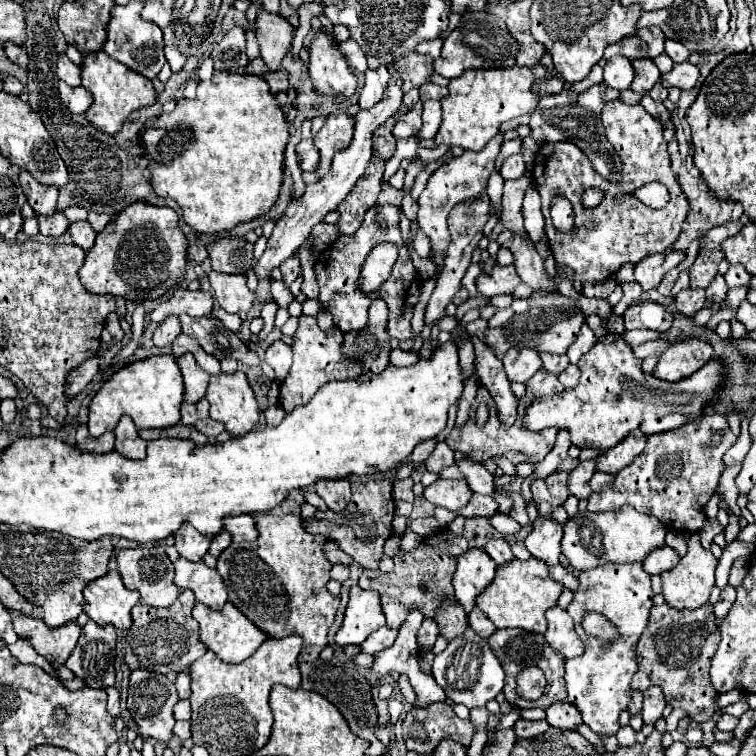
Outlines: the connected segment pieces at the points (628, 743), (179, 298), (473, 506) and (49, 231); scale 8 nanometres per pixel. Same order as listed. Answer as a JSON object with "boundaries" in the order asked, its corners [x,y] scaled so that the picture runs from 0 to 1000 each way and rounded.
{"boundaries":[[[[833,959],[820,962],[820,967],[815,970],[815,978],[817,978],[820,988],[836,988],[841,983],[841,967]]],[[[235,382],[220,401],[209,403],[198,422],[204,427],[214,427],[222,417],[241,417],[249,414],[251,419],[272,419],[283,406],[283,393],[275,385],[251,385],[251,382]]],[[[627,652],[622,665],[616,671],[611,671],[606,679],[619,687],[619,684],[651,684],[656,676],[659,676],[659,665],[651,657]]],[[[71,282],[69,287],[53,287],[50,284],[50,295],[53,295],[53,308],[56,311],[66,311],[66,313],[79,313],[90,306],[93,292],[85,287],[85,282]]]]}

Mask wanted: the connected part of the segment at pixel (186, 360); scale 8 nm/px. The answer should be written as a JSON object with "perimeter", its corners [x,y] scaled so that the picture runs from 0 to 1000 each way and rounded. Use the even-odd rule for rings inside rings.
{"perimeter":[[[243,467],[241,472],[235,472],[235,483],[238,483],[241,499],[243,499],[243,512],[246,512],[243,530],[262,533],[262,528],[272,522],[278,496],[259,483],[254,467]]]}

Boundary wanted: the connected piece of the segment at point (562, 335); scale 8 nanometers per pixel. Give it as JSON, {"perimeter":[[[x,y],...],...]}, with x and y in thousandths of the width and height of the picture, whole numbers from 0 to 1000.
{"perimeter":[[[743,393],[738,396],[735,403],[722,403],[722,406],[704,406],[698,414],[693,417],[680,417],[667,433],[661,435],[646,435],[640,440],[640,454],[648,456],[659,472],[667,472],[667,467],[675,459],[704,459],[712,464],[722,464],[722,467],[738,467],[746,470],[751,464],[751,459],[762,451],[765,443],[754,443],[757,440],[767,440],[767,433],[772,430],[772,411],[765,409],[765,401],[759,396]]]}

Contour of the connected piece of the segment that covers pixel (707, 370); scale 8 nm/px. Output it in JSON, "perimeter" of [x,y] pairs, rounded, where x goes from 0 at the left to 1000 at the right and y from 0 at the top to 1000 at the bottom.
{"perimeter":[[[812,440],[788,451],[788,456],[770,470],[765,485],[770,499],[762,512],[749,515],[743,522],[714,525],[701,533],[693,549],[693,567],[751,565],[762,591],[802,597],[815,591],[839,567],[862,575],[902,565],[913,554],[926,554],[931,541],[952,528],[952,517],[960,509],[958,480],[950,472],[899,507],[878,507],[862,493],[852,493],[849,478],[841,475],[828,451]]]}

